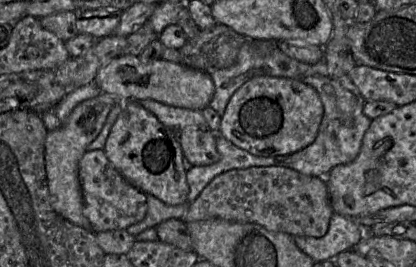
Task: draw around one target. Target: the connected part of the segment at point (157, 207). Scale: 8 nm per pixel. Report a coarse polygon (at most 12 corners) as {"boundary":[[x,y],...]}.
{"boundary":[[146,194],[144,218],[126,228],[136,236],[175,218],[183,221],[189,203],[167,205]]}

